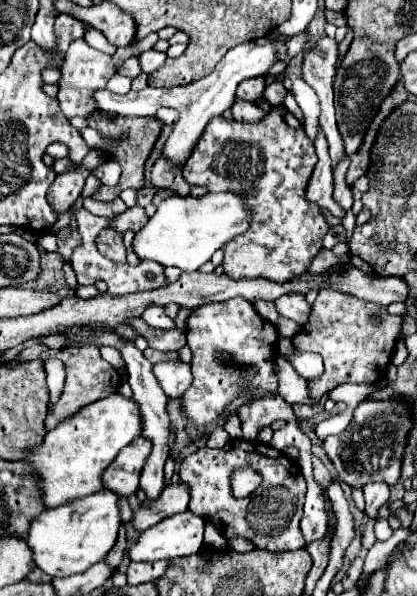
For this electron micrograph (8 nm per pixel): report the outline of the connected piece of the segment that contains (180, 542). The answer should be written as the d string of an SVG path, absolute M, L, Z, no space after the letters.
M186 510L184 514L164 518L164 522L158 522L156 526L144 530L136 540L136 546L132 544L132 548L128 550L128 558L132 562L152 562L152 560L172 560L192 556L200 550L202 540L204 540L204 520Z

